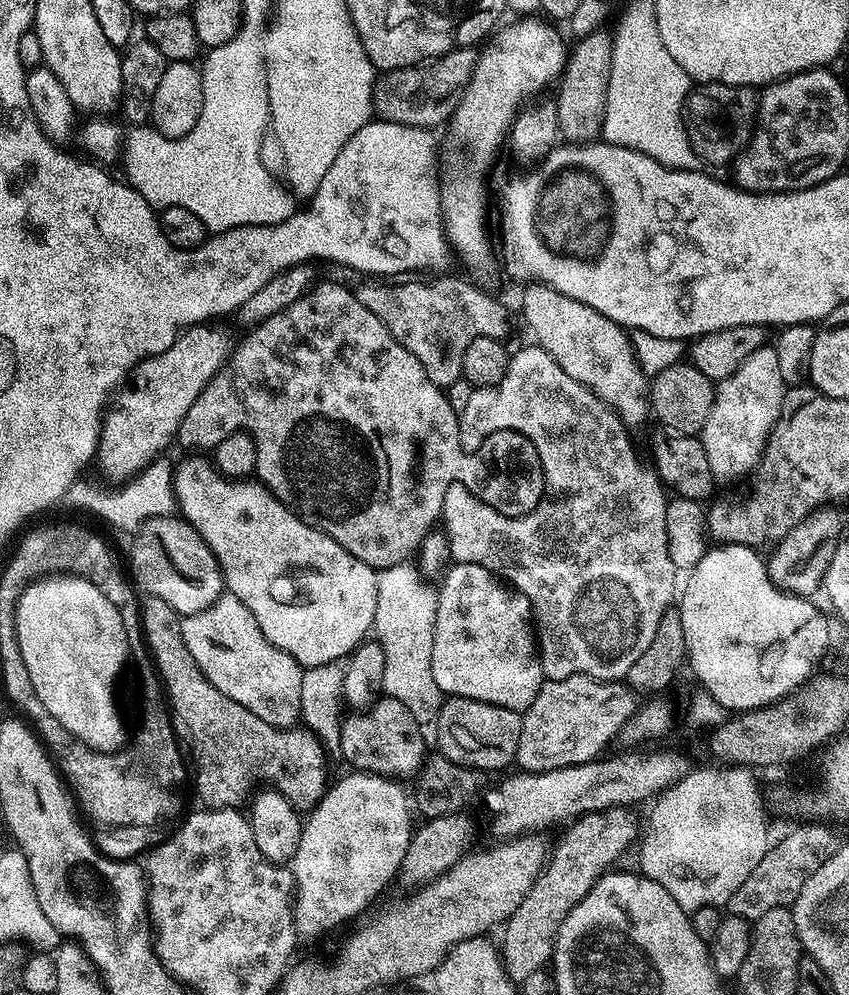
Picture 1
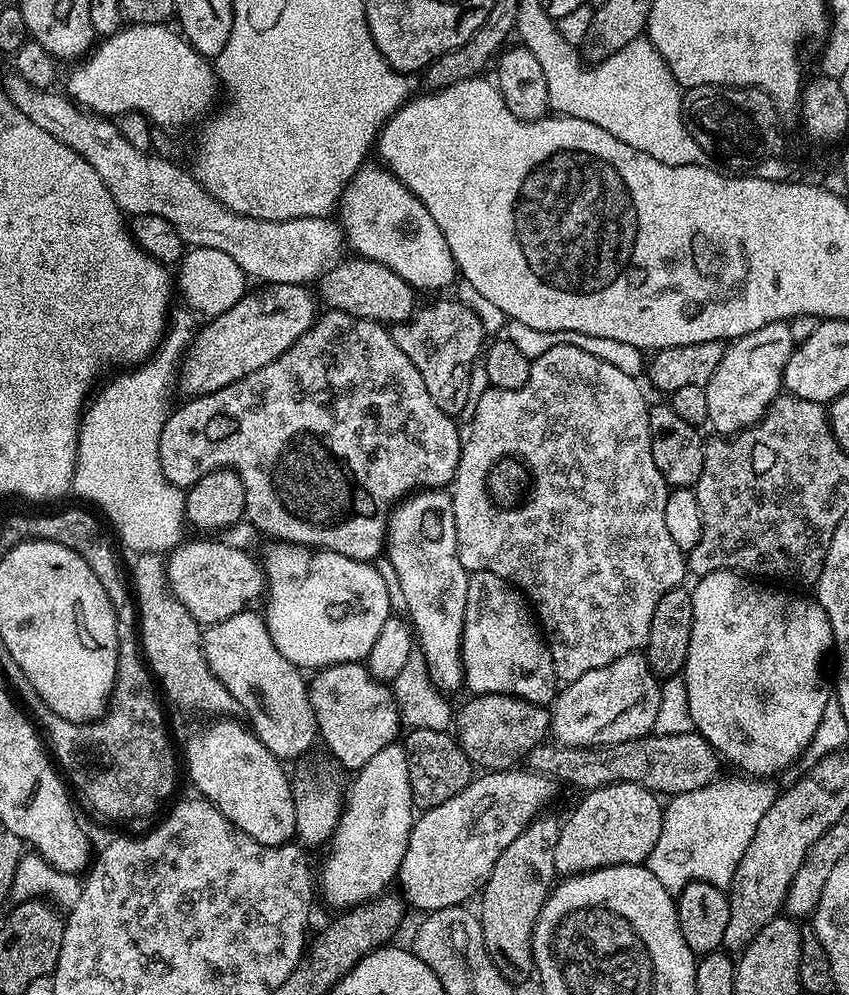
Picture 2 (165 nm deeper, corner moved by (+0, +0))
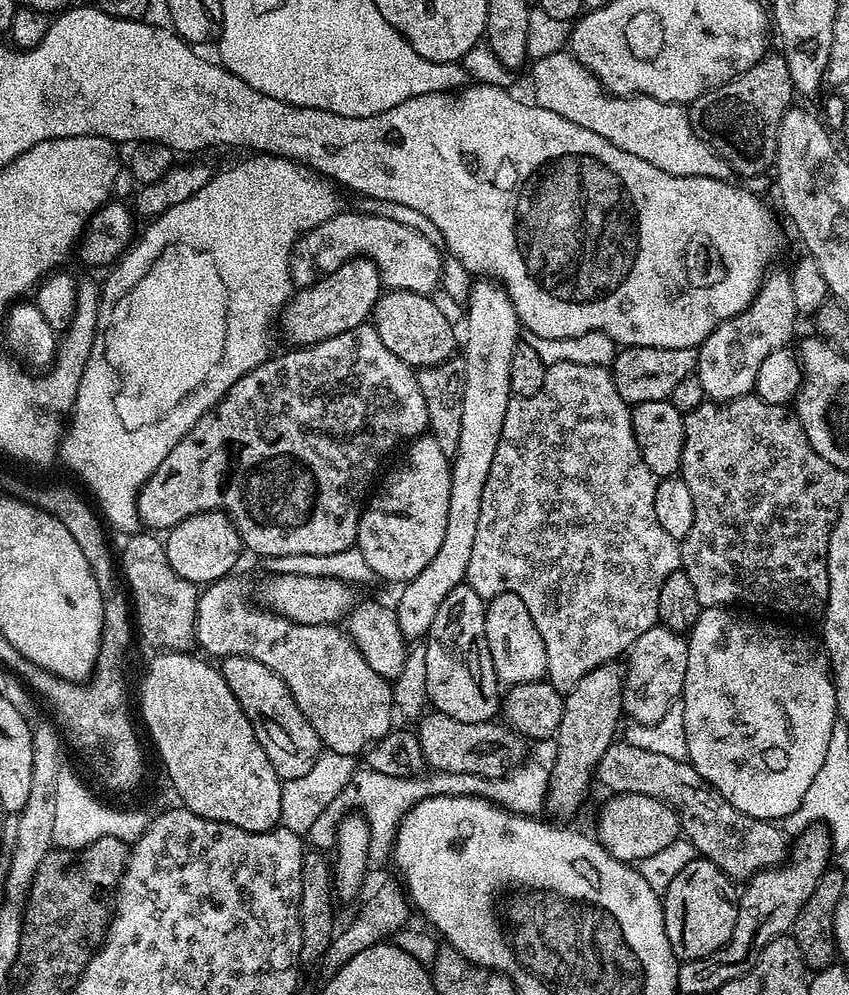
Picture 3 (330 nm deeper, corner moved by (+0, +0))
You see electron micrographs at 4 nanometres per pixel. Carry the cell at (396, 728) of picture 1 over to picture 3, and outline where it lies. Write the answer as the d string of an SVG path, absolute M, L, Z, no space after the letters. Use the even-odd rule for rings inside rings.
M236 574L215 580L199 593L196 602L196 644L204 647L209 657L245 656L262 662L262 666L270 666L270 670L286 682L298 710L302 710L310 726L314 726L321 745L329 752L356 758L393 731L393 685L370 667L347 631L340 629L339 632L339 627L330 624L295 624L276 612L269 612L267 607L259 607L252 608L248 601L248 584Z

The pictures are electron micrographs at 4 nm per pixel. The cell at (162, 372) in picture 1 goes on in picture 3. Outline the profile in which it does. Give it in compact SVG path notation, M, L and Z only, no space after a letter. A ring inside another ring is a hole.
M355 256L330 273L321 275L311 284L301 287L292 299L284 306L278 317L278 328L284 331L284 336L292 346L309 346L322 342L326 338L334 338L334 334L346 334L346 330L354 330L359 324L365 323L376 309L376 303L382 295L380 271L376 264L367 256Z

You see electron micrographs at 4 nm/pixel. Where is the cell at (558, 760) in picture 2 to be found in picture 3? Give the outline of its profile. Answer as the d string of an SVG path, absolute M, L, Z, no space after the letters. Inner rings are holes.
M432 710L420 716L415 734L420 739L424 763L429 769L450 774L482 774L482 778L498 778L513 772L525 763L524 744L519 732L513 732L504 722L458 722L458 718L450 718L446 714Z

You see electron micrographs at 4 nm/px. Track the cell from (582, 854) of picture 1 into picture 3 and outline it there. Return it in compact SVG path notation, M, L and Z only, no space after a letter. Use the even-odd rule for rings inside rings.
M621 792L608 799L612 800L606 801L604 809L600 812L595 835L602 847L615 860L623 860L625 864L635 865L658 854L658 850L666 850L666 846L673 844L681 835L680 820L676 816L676 811L668 804L629 792Z

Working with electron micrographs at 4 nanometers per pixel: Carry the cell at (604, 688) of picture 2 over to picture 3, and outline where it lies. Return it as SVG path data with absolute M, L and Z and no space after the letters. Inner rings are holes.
M663 626L646 630L626 653L624 712L629 721L653 724L681 699L686 682L688 641L683 635Z

